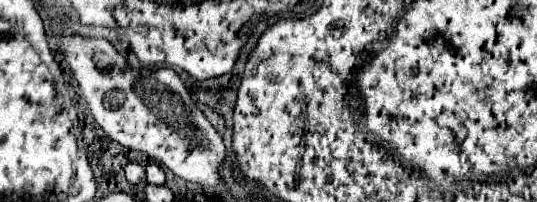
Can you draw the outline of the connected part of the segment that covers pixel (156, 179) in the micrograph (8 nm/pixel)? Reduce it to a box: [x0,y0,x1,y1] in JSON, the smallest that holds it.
[146,162,164,184]

